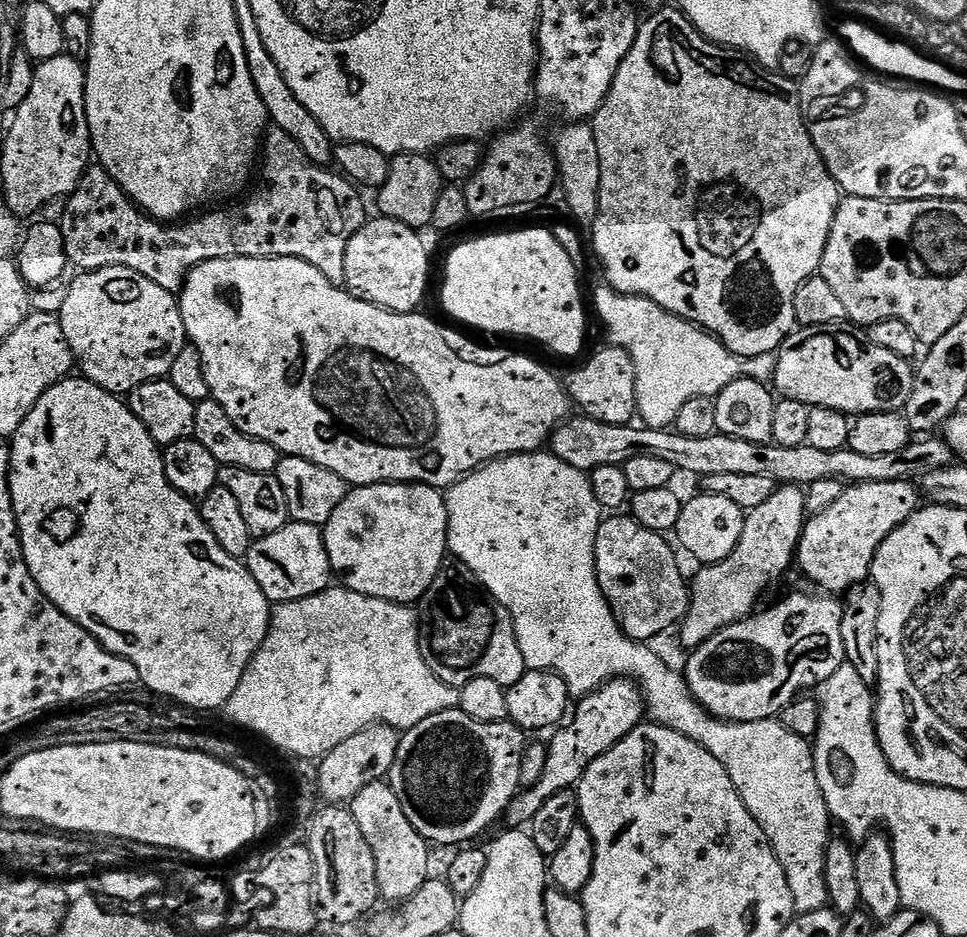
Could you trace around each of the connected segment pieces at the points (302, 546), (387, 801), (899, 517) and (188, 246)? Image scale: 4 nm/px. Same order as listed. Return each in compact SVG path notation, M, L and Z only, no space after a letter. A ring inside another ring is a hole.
M289 522L274 534L259 537L248 551L246 563L253 578L273 602L301 600L325 592L334 579L323 531L315 524Z
M388 782L366 786L350 801L350 811L358 822L358 828L366 838L376 862L376 877L380 895L385 901L403 902L418 894L430 878L428 872L429 841L416 829L413 817L404 809L405 801L396 797Z
M891 480L845 487L842 498L834 506L815 513L805 523L798 549L798 568L800 564L801 570L820 587L817 589L825 593L848 594L859 589L871 577L872 563L882 542L921 507L922 501L912 484L915 483L908 480Z
M288 135L279 138L281 140L267 145L266 156L268 152L269 160L264 168L264 189L257 196L250 197L237 208L228 208L225 212L208 210L205 216L197 215L192 218L197 220L189 219L187 222L171 224L152 219L126 195L120 183L102 166L89 167L79 188L67 197L68 209L62 219L69 265L85 272L122 266L150 278L150 282L158 282L162 290L179 294L184 291L184 282L189 274L204 262L220 260L223 256L289 256L310 262L310 266L317 268L331 284L343 285L346 246L350 246L350 238L354 238L356 231L366 222L361 189L343 175L335 176L330 172L332 170L315 164L304 155L300 144Z

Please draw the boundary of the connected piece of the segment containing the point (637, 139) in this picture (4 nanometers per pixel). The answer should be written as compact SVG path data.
M668 6L663 10L656 10L651 13L649 20L645 19L640 26L640 33L636 36L634 46L630 54L620 64L618 74L612 83L612 89L608 91L608 96L604 100L594 117L594 139L598 142L598 158L600 159L600 212L596 215L594 223L591 225L592 244L596 247L596 256L604 263L604 276L607 287L613 291L621 292L624 296L645 296L647 300L654 301L658 306L662 306L668 312L696 324L699 328L705 329L717 336L722 343L735 356L749 358L748 356L768 356L777 351L780 345L797 331L796 315L794 314L794 298L798 290L809 278L817 275L820 270L820 263L826 250L826 242L830 238L832 223L836 217L836 211L842 199L840 187L836 184L835 178L828 173L828 167L824 164L824 159L820 156L820 151L814 146L812 135L808 132L808 124L804 120L804 111L800 105L800 93L797 81L787 80L784 76L779 76L779 71L766 68L762 64L757 64L755 60L749 58L745 53L735 48L725 48L719 44L712 43L705 38L699 30L689 22L688 17L675 7Z

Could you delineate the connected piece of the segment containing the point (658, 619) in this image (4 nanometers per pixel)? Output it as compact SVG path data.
M612 514L600 525L596 539L596 572L600 575L601 587L608 597L619 621L620 627L632 640L652 642L655 636L677 627L687 616L690 607L688 584L684 581L684 572L680 569L680 560L676 557L677 549L667 544L659 532L648 530L630 514Z

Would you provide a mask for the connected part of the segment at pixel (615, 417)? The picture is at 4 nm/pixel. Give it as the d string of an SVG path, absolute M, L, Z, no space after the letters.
M604 346L581 368L576 368L566 376L566 387L571 399L582 407L594 420L607 424L632 424L637 419L636 411L636 366L634 358L625 348Z

